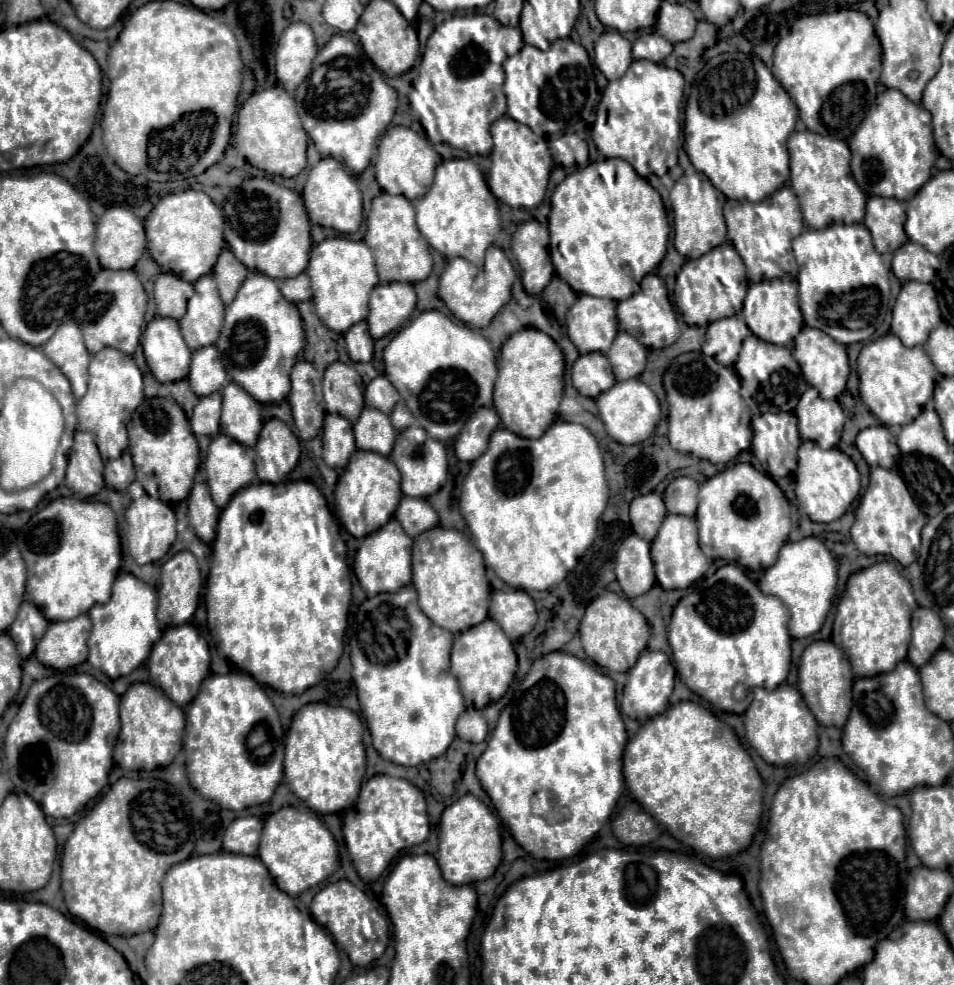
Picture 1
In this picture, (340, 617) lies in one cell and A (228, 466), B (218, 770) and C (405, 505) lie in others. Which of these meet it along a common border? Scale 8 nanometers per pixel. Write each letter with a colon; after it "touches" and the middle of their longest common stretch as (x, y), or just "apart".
A: touches (235, 493)
B: touches (248, 674)
C: apart

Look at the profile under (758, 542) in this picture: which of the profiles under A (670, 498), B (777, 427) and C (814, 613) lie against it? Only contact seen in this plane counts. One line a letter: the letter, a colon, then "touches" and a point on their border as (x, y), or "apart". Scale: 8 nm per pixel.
A: touches (697, 500)
B: touches (767, 473)
C: touches (776, 558)

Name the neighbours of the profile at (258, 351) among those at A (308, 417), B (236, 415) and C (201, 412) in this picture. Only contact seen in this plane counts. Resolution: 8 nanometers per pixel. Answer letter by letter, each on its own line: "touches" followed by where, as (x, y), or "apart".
A: touches (290, 378)
B: touches (245, 390)
C: apart

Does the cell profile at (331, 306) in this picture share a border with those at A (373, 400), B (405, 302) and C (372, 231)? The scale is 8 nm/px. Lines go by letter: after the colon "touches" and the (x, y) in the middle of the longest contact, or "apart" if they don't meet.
A: apart
B: touches (368, 302)
C: touches (374, 260)

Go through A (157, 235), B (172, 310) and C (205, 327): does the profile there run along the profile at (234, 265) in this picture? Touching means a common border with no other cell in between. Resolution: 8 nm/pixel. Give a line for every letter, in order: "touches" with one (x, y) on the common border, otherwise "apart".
A: touches (216, 260)
B: apart
C: touches (217, 289)

